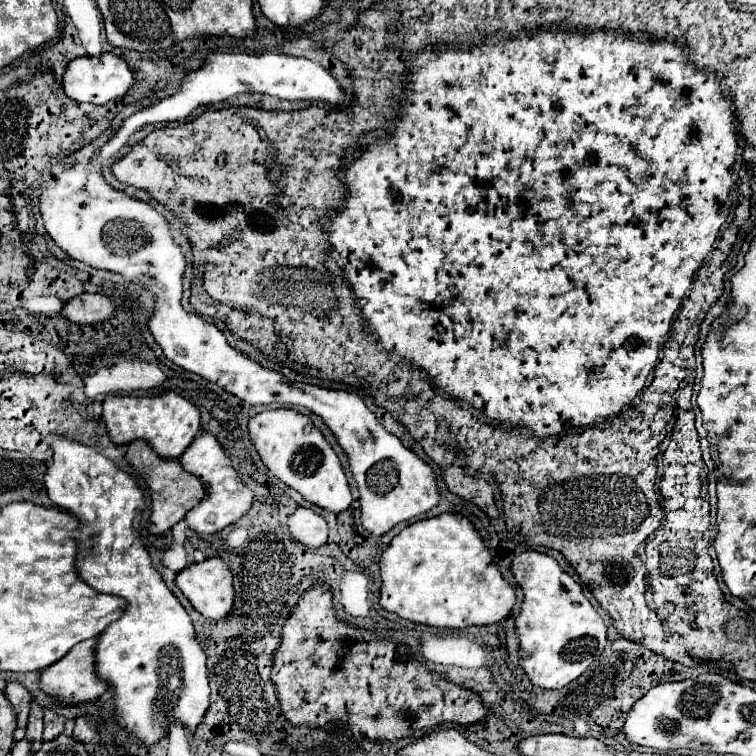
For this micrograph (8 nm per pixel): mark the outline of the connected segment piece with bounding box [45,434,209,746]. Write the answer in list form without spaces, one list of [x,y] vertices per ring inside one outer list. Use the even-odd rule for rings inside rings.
[[[49,434],[49,436],[47,436],[47,442],[49,442],[51,450],[53,450],[53,462],[51,462],[51,466],[47,468],[47,472],[45,472],[45,488],[47,488],[47,494],[49,494],[49,498],[51,498],[59,508],[75,514],[75,516],[79,518],[79,522],[81,522],[81,528],[79,528],[79,530],[75,532],[75,536],[73,536],[73,538],[79,542],[77,570],[79,570],[81,578],[83,578],[89,586],[93,586],[95,590],[123,596],[123,598],[129,602],[125,614],[123,614],[119,620],[111,622],[111,626],[107,626],[107,630],[103,630],[103,634],[99,634],[99,646],[95,648],[95,656],[97,656],[97,668],[95,668],[95,670],[97,670],[99,678],[107,680],[107,682],[115,688],[115,708],[117,708],[117,714],[121,716],[121,718],[119,718],[119,720],[121,720],[119,724],[121,724],[127,732],[133,732],[139,740],[143,740],[145,746],[157,742],[157,740],[167,732],[167,726],[169,726],[171,720],[179,720],[181,724],[185,724],[185,726],[189,726],[191,730],[195,730],[195,726],[203,720],[203,714],[205,714],[205,710],[207,710],[207,706],[209,706],[209,682],[207,682],[207,668],[205,668],[207,658],[205,658],[199,642],[195,640],[195,632],[193,632],[191,618],[187,616],[187,612],[185,612],[185,608],[181,606],[181,602],[179,602],[179,600],[171,594],[171,590],[165,586],[161,574],[159,574],[157,568],[153,566],[151,556],[149,556],[149,552],[147,552],[147,548],[145,548],[145,544],[143,544],[143,540],[141,540],[141,516],[143,516],[143,510],[145,510],[145,494],[143,494],[139,482],[137,482],[133,476],[129,476],[127,472],[119,470],[107,456],[99,454],[95,448],[89,448],[89,446],[77,442],[77,440],[71,440],[71,438],[65,438],[65,436],[59,436],[59,434]]]

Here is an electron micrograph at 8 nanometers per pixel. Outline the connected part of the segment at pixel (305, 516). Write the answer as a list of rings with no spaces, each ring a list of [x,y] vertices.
[[[299,508],[287,522],[293,538],[303,542],[309,548],[319,548],[329,538],[327,520],[311,508]]]

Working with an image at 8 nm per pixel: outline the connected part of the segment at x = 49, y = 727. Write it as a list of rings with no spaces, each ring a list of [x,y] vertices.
[[[47,708],[45,710],[45,732],[43,732],[43,740],[51,740],[51,738],[59,736],[63,732],[63,724],[65,724],[65,716],[59,716],[51,708]]]

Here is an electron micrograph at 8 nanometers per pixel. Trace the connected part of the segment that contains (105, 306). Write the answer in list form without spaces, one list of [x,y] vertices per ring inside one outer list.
[[[81,294],[65,304],[63,316],[75,324],[97,324],[115,318],[117,310],[117,302],[105,294]]]

